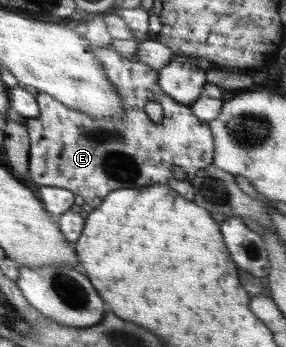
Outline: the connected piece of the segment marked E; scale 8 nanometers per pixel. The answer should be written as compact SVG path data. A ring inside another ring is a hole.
M94 47L94 57L102 65L106 78L118 91L124 109L124 118L118 118L114 122L111 117L91 118L78 109L70 108L59 100L52 98L44 92L36 95L39 106L39 115L34 119L26 119L26 126L29 135L29 172L27 180L34 180L35 188L58 187L72 191L77 197L82 196L86 204L92 208L98 208L104 196L119 188L142 188L155 184L165 184L184 196L186 200L194 198L193 180L198 171L213 164L214 139L212 131L208 127L208 121L202 121L194 116L190 105L180 104L170 98L159 87L158 71L150 66L121 56L114 48ZM148 102L158 102L163 108L163 120L152 122L145 112L144 106ZM174 166L180 166L186 172L186 178L176 179L172 173Z

